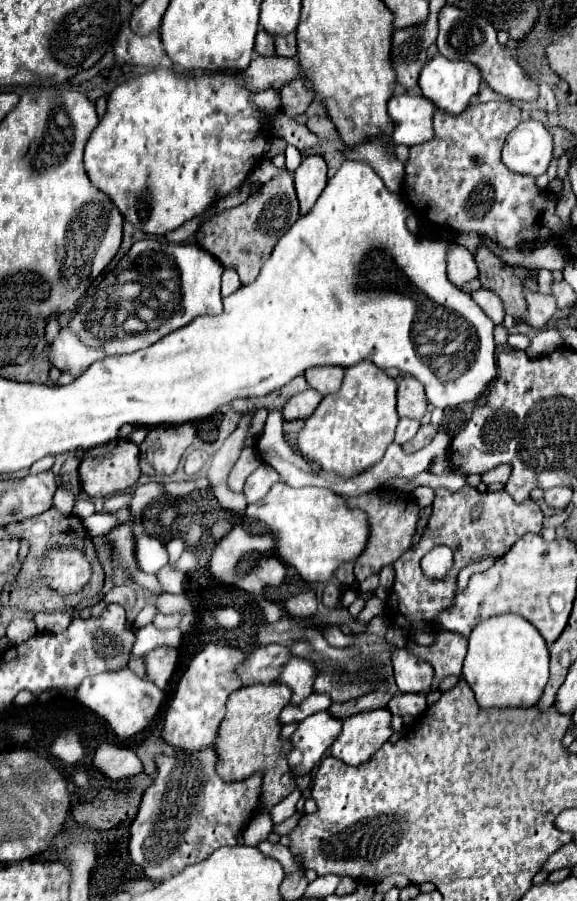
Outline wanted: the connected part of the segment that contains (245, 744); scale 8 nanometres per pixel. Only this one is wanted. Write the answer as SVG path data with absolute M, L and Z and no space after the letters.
M280 683L270 685L248 685L234 691L226 703L226 715L218 727L214 739L216 751L216 773L224 781L242 781L254 773L262 773L262 793L260 793L260 811L270 811L282 799L286 799L294 789L294 775L284 759L284 749L288 741L280 739L280 725L276 721L282 707L290 701L290 689Z

